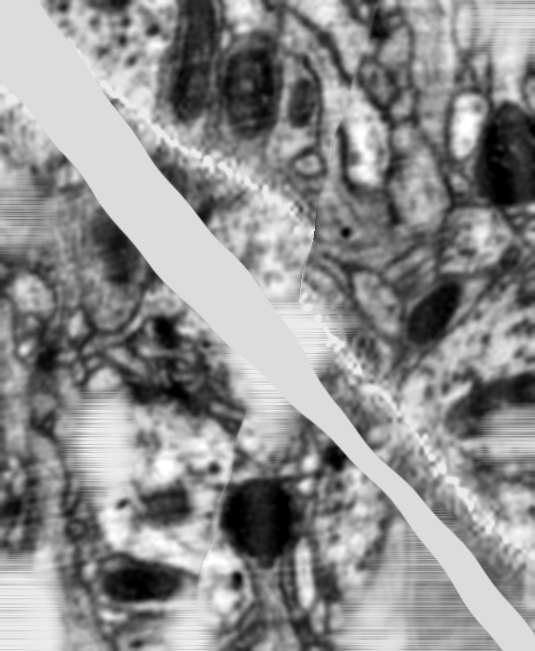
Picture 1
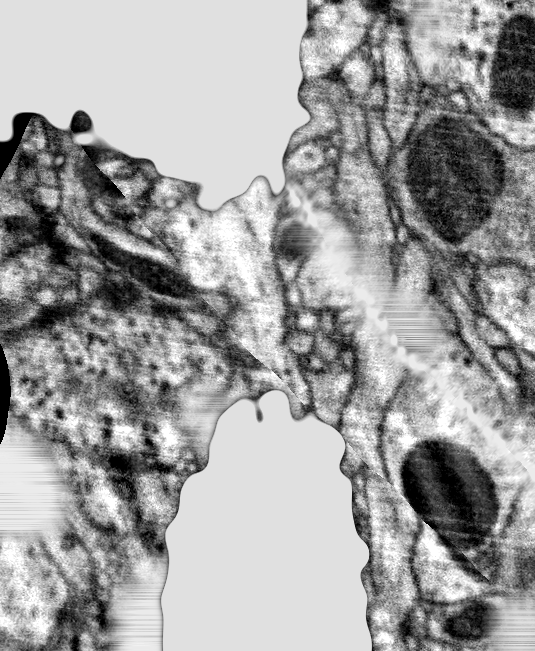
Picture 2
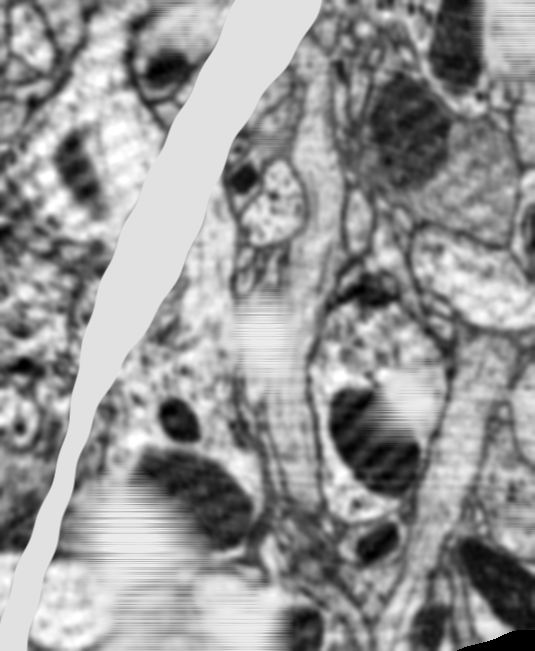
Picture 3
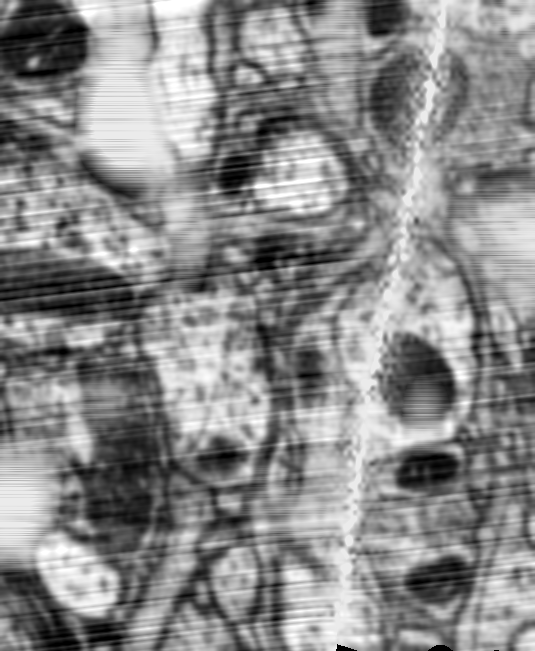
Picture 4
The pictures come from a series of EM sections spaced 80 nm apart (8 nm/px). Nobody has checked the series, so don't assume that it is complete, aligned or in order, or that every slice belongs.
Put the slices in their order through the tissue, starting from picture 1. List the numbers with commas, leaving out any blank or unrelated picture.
1, 4, 2, 3

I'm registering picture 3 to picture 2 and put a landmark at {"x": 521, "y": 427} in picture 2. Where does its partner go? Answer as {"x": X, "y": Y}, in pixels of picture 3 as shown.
{"x": 461, "y": 392}

